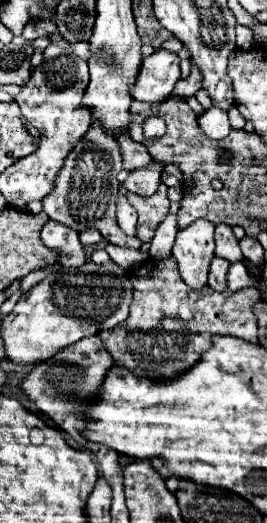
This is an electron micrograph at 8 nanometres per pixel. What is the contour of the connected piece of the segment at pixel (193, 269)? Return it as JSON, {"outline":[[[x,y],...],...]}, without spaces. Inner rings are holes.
{"outline":[[[197,220],[191,228],[177,232],[177,240],[173,244],[173,256],[179,264],[181,278],[193,290],[207,286],[209,266],[215,256],[213,226],[207,222],[209,220]]]}

